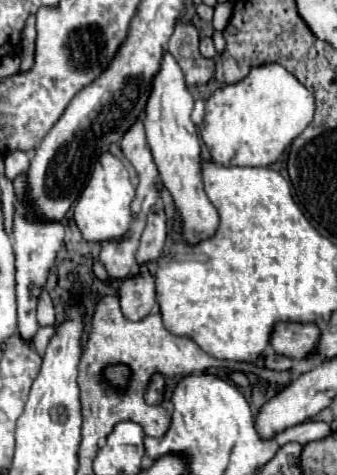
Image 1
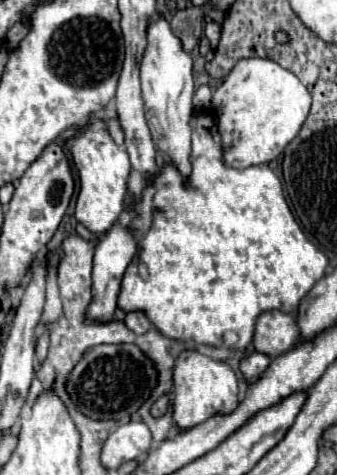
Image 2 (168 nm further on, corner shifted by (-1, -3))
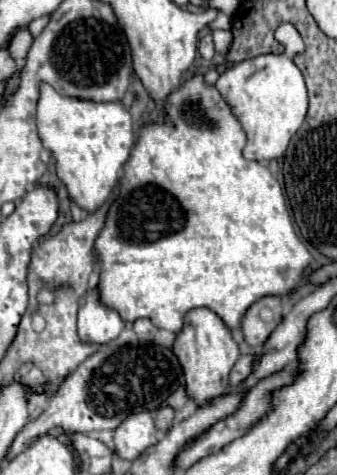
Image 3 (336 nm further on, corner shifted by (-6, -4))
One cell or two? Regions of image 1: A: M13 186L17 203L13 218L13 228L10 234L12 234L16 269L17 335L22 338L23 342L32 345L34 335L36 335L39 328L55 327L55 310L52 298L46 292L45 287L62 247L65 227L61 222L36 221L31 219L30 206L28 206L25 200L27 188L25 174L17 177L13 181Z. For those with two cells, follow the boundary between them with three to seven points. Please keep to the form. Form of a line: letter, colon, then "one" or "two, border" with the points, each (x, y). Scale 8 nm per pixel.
A: two, border (45, 290), (39, 295), (36, 302), (36, 320), (41, 327)

